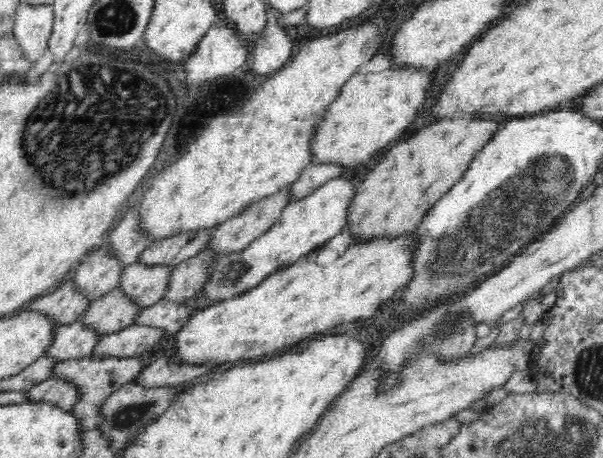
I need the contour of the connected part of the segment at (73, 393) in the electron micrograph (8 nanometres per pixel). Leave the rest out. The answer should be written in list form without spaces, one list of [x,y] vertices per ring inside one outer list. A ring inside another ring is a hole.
[[[56,375],[32,386],[27,396],[32,400],[50,400],[61,408],[69,409],[72,409],[83,397],[84,392],[80,384]]]

